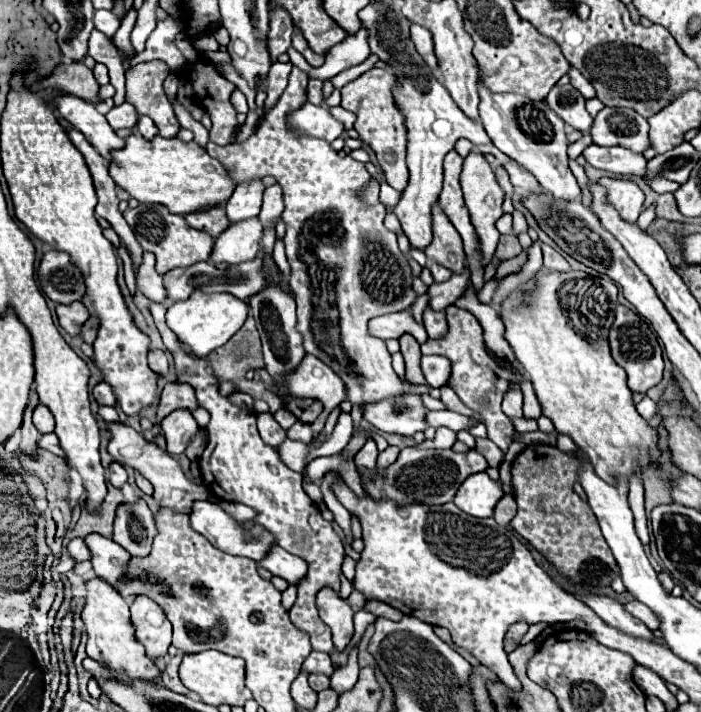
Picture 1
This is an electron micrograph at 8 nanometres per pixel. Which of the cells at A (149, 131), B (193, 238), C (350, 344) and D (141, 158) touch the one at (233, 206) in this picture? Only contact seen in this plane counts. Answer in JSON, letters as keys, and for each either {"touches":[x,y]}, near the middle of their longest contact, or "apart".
{"A":"apart","B":"apart","C":{"touches":[249,179]},"D":{"touches":[231,195]}}

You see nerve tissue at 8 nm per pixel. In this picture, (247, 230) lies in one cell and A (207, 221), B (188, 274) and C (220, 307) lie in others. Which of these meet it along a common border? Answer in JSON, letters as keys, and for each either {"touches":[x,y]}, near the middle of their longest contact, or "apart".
{"A":{"touches":[223,231]},"B":{"touches":[257,251]},"C":"apart"}

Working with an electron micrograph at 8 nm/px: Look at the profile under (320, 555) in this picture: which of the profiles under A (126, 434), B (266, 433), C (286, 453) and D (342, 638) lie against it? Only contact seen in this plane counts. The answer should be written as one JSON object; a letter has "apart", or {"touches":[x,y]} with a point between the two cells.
{"A":{"touches":[206,487]},"B":{"touches":[260,435]},"C":{"touches":[285,465]},"D":{"touches":[320,616]}}

